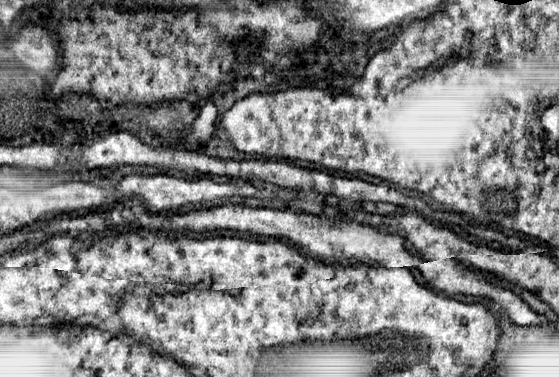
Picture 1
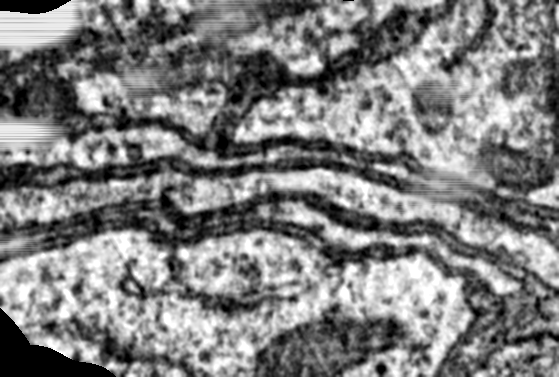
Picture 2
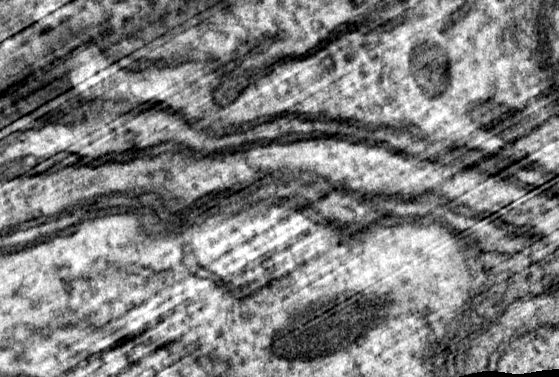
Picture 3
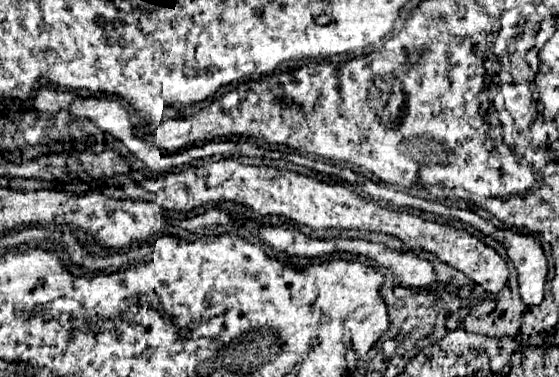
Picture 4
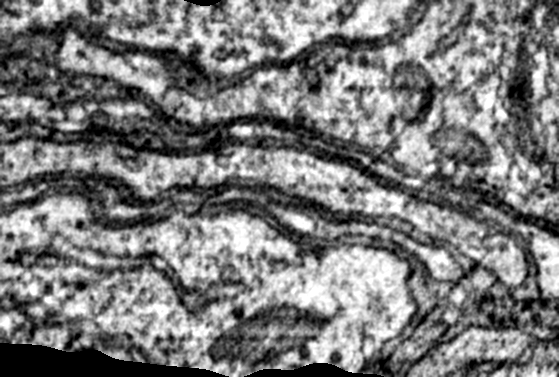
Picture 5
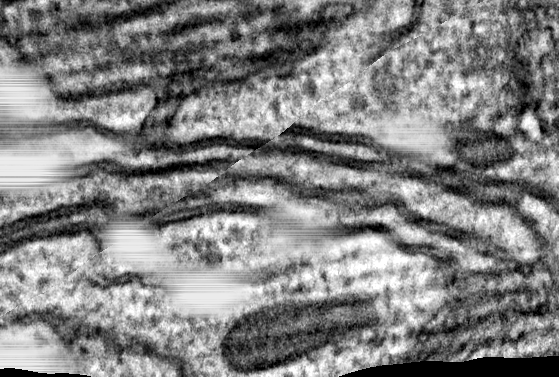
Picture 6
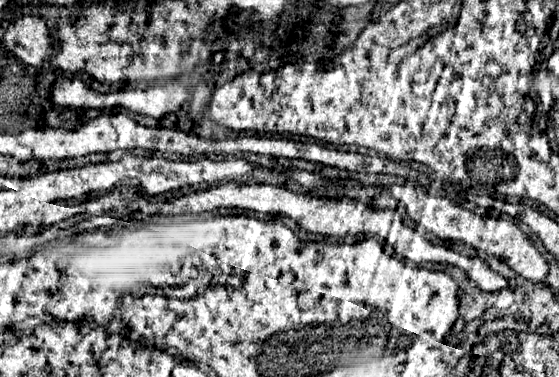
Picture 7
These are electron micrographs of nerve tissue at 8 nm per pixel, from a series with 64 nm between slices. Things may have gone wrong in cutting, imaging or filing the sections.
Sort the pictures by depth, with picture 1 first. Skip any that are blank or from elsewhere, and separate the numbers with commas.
1, 7, 6, 2, 3, 5, 4

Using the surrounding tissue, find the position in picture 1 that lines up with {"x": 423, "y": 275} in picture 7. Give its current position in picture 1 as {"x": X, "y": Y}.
{"x": 454, "y": 306}

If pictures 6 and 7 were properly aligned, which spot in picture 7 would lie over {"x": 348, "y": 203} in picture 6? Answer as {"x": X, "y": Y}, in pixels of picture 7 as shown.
{"x": 352, "y": 214}

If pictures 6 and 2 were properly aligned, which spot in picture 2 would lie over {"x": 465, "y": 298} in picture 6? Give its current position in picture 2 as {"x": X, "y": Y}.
{"x": 502, "y": 322}

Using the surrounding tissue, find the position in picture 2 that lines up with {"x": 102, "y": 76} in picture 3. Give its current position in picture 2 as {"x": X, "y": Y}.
{"x": 106, "y": 90}

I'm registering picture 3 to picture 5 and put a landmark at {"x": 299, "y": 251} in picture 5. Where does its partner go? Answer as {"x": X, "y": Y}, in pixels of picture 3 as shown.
{"x": 341, "y": 242}

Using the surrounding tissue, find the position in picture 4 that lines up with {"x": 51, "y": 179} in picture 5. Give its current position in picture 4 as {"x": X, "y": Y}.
{"x": 29, "y": 228}

